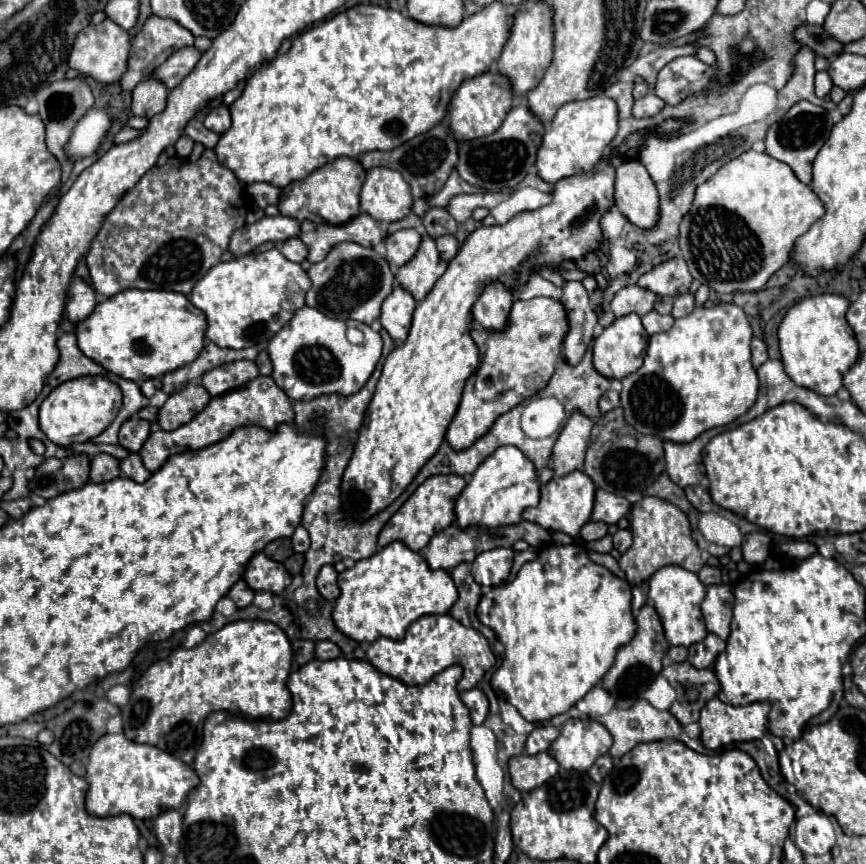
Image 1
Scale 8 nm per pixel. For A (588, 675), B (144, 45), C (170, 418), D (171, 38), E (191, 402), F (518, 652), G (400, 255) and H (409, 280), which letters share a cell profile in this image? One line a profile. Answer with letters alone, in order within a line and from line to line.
A F
B D
C E
G
H

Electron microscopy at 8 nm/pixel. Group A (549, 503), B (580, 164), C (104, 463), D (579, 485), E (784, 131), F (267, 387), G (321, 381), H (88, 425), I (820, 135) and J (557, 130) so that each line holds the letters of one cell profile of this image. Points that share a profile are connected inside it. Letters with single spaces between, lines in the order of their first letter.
A D
B J
C
E I
F
G
H

